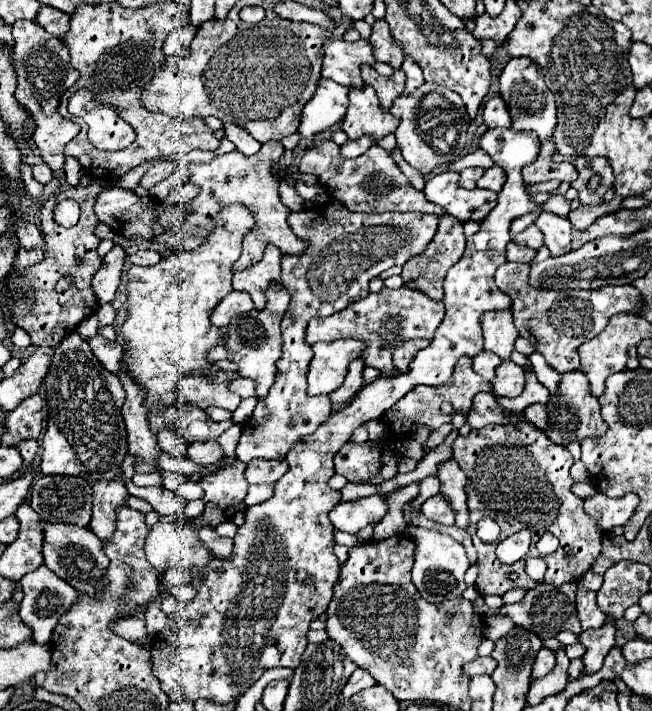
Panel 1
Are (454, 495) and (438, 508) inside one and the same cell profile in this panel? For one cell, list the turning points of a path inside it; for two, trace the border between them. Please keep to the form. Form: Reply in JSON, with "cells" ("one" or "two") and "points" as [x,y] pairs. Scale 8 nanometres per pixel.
{"cells":"two","points":[[439,492],[441,493],[441,496],[445,497],[445,500],[449,503],[449,506],[451,506],[453,512],[455,513],[454,525]]}

